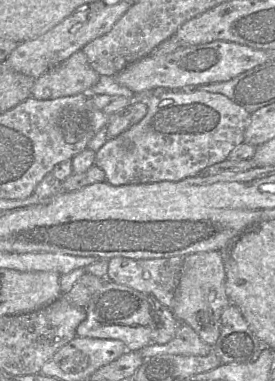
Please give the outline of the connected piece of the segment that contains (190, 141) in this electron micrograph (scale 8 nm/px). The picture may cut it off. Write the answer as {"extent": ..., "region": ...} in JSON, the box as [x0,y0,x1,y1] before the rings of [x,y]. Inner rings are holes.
{"extent":[95,89,251,186],"region":[[[153,89],[149,91],[155,91],[154,94],[150,95],[146,100],[147,113],[145,117],[133,125],[127,131],[123,132],[119,136],[107,140],[104,145],[96,152],[95,165],[101,168],[106,174],[106,180],[108,183],[114,186],[131,185],[131,184],[145,184],[155,183],[160,181],[171,181],[176,182],[183,180],[187,177],[198,175],[200,171],[205,168],[222,162],[228,159],[228,155],[238,145],[243,143],[245,130],[250,120],[251,114],[244,108],[234,103],[225,95],[219,93],[211,93],[202,90],[194,89],[183,89],[183,90],[166,90],[166,89]]]}

